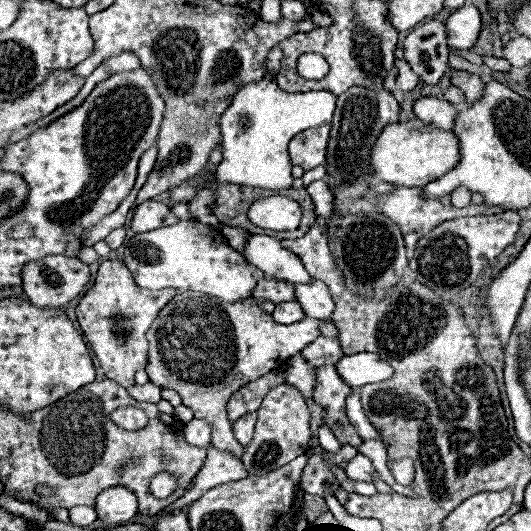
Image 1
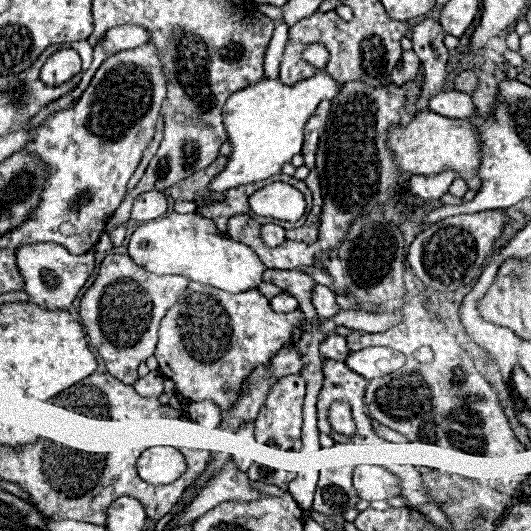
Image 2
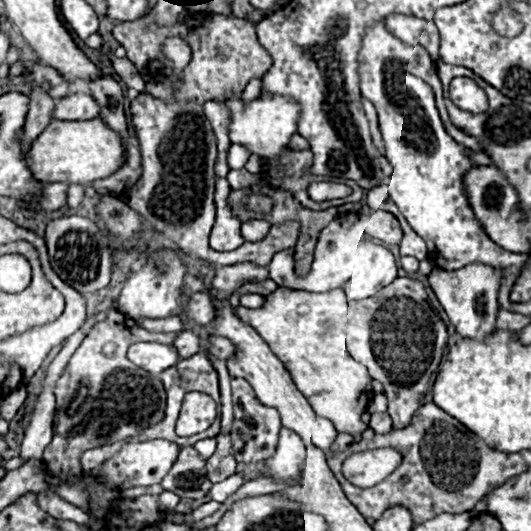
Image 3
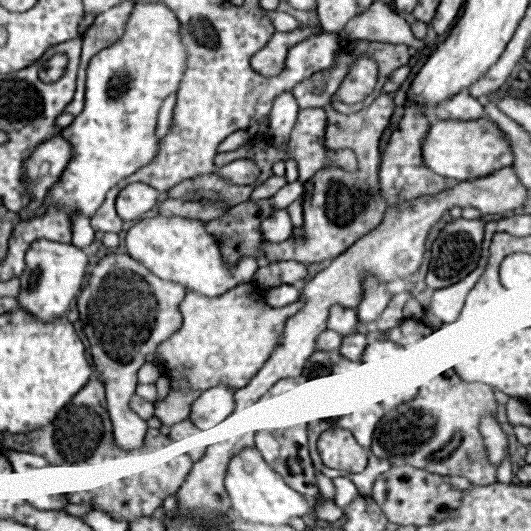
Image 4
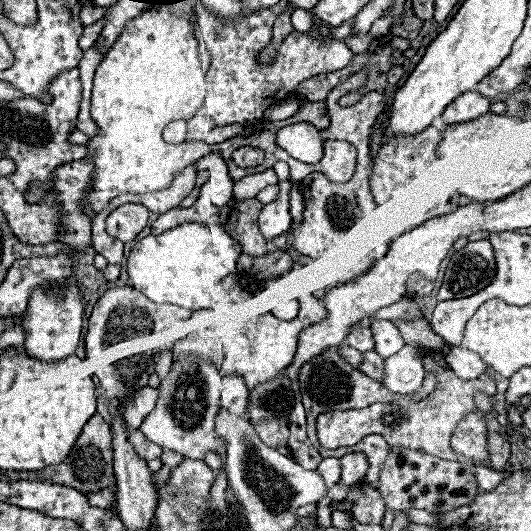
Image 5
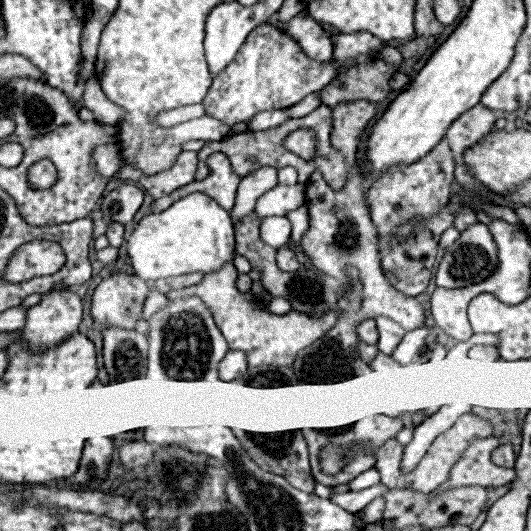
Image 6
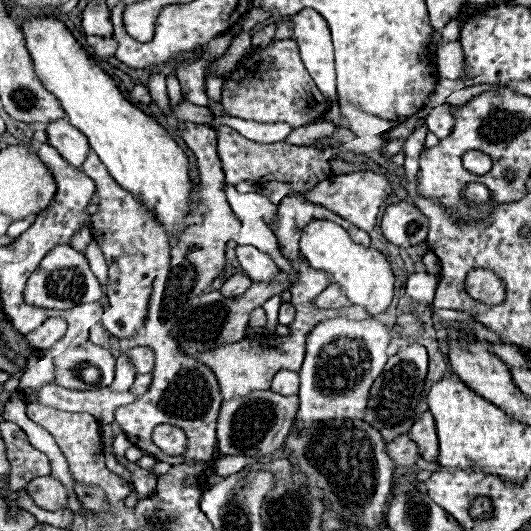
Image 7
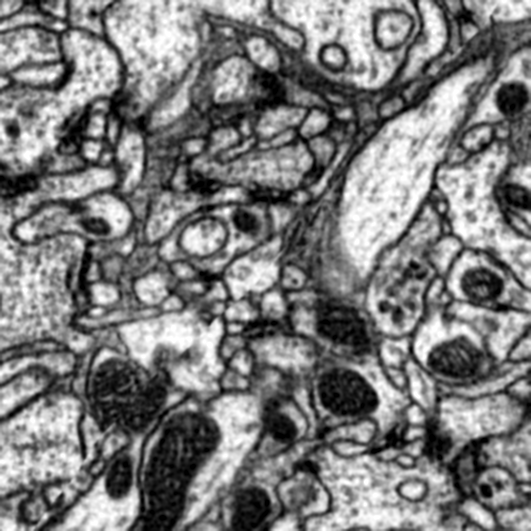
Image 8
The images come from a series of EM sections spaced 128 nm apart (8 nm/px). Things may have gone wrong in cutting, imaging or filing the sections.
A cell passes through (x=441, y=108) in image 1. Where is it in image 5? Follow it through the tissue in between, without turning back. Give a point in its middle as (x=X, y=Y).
(x=469, y=107)

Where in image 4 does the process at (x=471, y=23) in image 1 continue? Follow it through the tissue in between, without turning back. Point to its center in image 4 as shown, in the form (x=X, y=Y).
(x=446, y=13)

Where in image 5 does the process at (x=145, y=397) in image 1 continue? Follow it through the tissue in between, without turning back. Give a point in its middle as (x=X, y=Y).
(x=145, y=449)

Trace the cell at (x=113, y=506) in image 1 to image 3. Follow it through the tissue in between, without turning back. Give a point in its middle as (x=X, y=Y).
(x=395, y=526)

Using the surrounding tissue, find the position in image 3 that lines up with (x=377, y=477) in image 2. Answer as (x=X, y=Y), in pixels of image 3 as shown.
(x=155, y=455)

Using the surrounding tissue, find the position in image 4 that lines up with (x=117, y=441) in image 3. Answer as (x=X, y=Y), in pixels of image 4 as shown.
(x=421, y=469)

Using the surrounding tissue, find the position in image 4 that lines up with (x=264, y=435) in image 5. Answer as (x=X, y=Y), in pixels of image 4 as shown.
(x=263, y=448)

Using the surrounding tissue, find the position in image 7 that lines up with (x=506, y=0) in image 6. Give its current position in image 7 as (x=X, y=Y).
(x=32, y=8)

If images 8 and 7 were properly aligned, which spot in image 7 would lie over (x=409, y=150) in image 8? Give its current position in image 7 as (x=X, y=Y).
(x=135, y=152)

